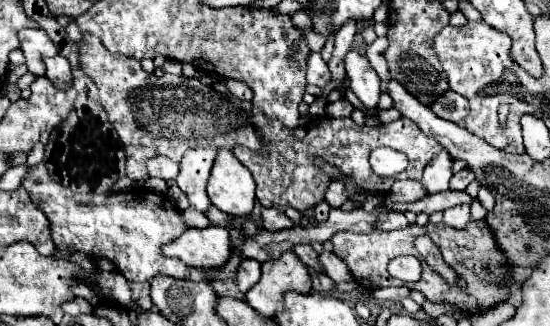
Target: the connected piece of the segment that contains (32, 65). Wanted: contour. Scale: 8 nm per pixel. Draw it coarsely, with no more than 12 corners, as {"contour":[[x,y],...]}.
{"contour":[[44,29],[18,33],[28,71],[44,75],[42,57],[54,57],[56,45]]}

